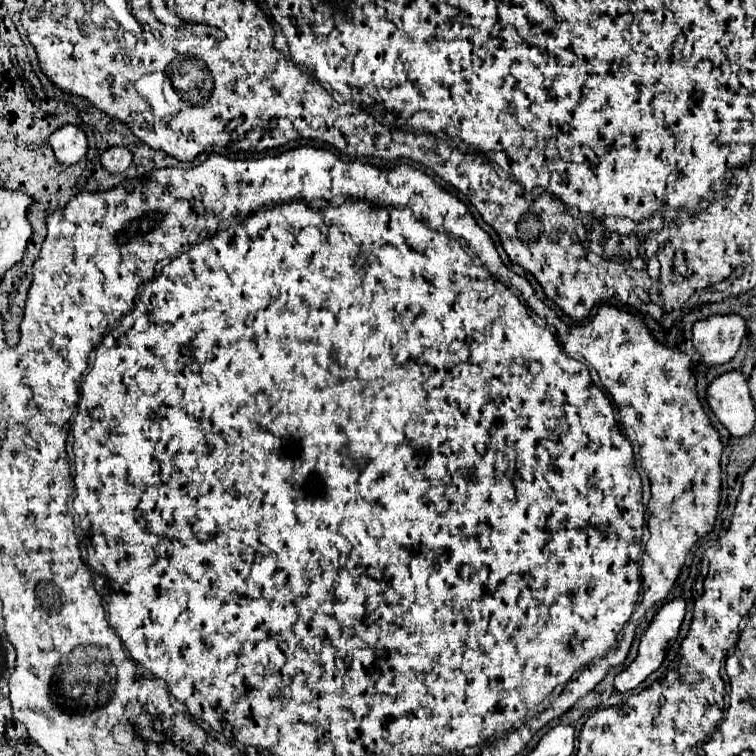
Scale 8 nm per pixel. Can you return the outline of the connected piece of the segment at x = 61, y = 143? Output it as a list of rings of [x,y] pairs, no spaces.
[[[73,124],[59,128],[49,138],[49,144],[53,146],[55,158],[59,164],[77,164],[87,154],[87,138],[85,132]]]

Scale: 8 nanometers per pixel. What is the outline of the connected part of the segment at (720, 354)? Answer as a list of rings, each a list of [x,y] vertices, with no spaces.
[[[739,314],[709,316],[693,324],[693,346],[705,364],[729,362],[745,336],[745,320]]]

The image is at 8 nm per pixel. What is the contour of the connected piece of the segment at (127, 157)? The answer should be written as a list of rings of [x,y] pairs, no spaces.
[[[109,148],[107,152],[103,152],[101,156],[101,166],[109,172],[109,174],[117,174],[117,172],[125,172],[131,166],[131,152],[127,148]]]

